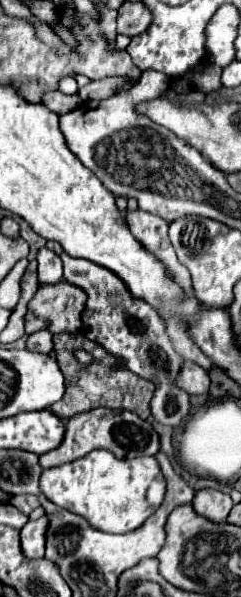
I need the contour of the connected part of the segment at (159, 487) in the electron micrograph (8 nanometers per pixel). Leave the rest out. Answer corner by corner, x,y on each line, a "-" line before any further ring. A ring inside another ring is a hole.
95,449
85,457
45,469
39,481
41,493
71,513
85,517
91,527
105,533
129,533
161,505
165,495
165,477
153,457
117,459
111,451

